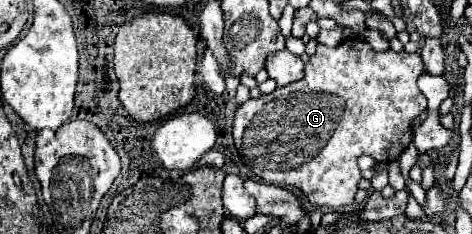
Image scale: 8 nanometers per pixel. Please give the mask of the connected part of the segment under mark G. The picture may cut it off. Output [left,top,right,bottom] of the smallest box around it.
[233,37,427,207]

